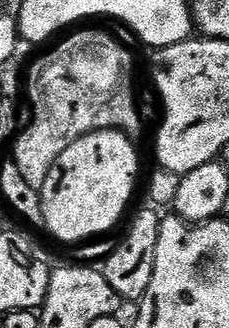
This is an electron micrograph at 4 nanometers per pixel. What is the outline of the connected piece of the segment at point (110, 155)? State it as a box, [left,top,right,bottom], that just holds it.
[40,129,138,241]

